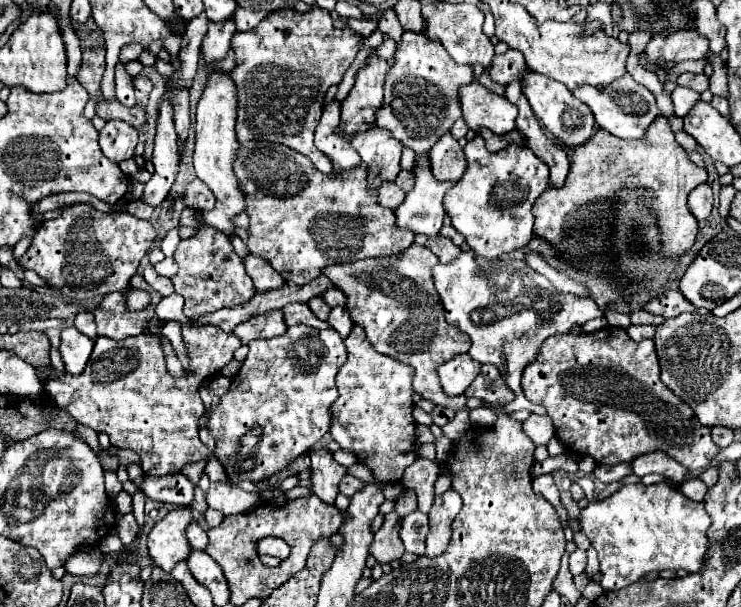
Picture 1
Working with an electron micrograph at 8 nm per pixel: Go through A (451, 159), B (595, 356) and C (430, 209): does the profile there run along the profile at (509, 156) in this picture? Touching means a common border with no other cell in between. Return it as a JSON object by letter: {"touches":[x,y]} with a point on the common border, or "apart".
{"A":{"touches":[465,165]},"B":"apart","C":{"touches":[445,196]}}

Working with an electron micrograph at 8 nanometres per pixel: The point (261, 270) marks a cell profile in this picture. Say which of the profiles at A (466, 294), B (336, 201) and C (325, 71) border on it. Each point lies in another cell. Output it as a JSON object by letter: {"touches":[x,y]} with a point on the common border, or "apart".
{"A":"apart","B":{"touches":[270,264]},"C":"apart"}

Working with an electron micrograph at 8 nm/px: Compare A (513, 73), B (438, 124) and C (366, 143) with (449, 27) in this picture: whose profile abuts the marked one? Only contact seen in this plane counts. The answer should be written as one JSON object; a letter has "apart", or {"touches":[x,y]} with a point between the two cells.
{"A":{"touches":[492,62]},"B":{"touches":[446,50]},"C":"apart"}

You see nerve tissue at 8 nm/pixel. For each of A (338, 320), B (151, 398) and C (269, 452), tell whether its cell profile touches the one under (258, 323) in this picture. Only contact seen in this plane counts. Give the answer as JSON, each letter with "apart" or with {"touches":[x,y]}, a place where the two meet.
{"A":"apart","B":{"touches":[237,337]},"C":{"touches":[268,338]}}

